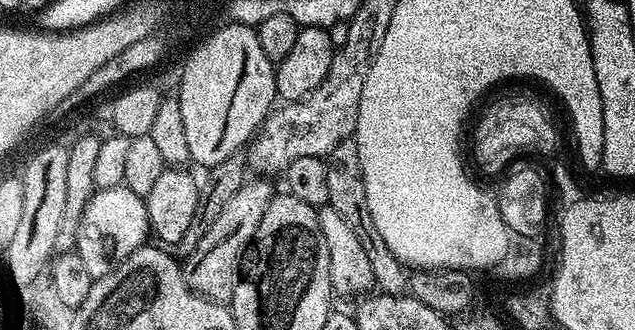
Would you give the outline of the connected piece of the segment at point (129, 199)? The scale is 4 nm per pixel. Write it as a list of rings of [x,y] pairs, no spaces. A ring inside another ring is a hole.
[[[127,187],[95,190],[78,222],[76,251],[93,280],[112,273],[112,269],[140,249],[151,234],[150,218],[146,212],[146,200],[132,193]],[[147,235],[147,239],[146,239]]]

